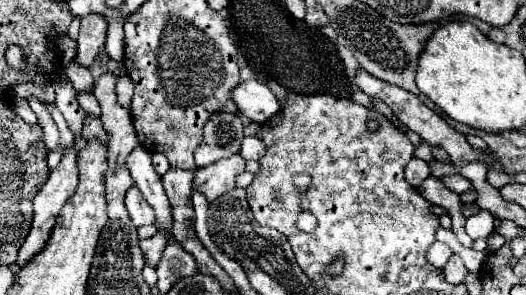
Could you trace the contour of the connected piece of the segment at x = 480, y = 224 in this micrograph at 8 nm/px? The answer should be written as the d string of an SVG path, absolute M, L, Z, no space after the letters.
M481 210L479 214L467 218L465 232L467 232L473 240L477 240L477 238L485 238L485 236L491 234L493 230L495 230L495 218L493 218L491 212Z

